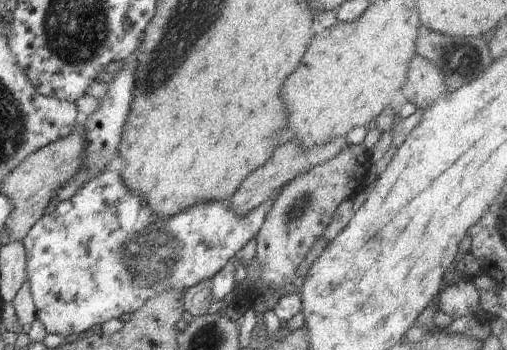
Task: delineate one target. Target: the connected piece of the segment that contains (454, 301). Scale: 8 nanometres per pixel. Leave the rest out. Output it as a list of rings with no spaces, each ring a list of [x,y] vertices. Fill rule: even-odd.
[[[452,282],[443,285],[435,301],[445,314],[462,318],[469,314],[477,316],[479,296],[481,293],[473,282]]]

